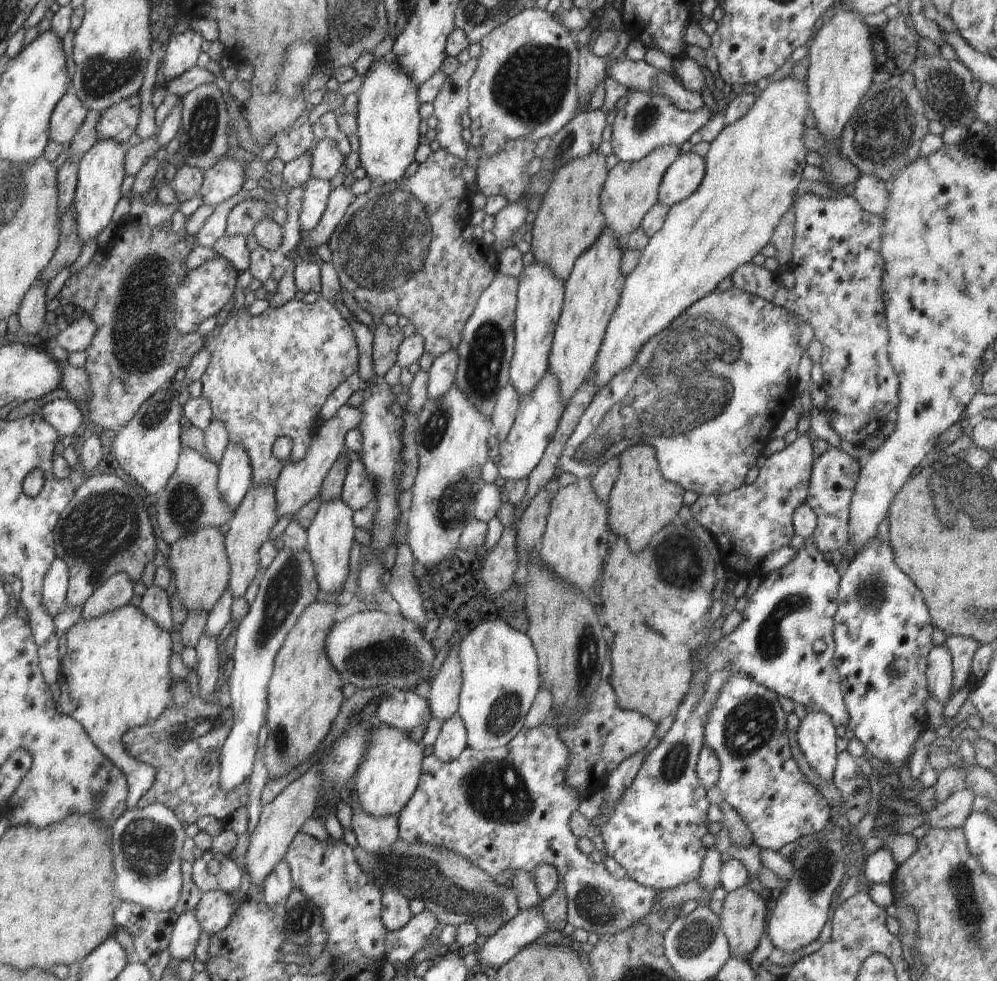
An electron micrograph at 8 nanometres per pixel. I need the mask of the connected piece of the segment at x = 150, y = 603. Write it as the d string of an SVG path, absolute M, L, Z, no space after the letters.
M152 584L142 596L139 608L152 622L156 622L158 628L171 632L173 631L173 619L169 596L169 591L160 590L156 584Z

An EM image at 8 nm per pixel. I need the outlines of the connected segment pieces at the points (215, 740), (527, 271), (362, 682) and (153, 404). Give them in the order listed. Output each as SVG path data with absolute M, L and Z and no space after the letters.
M172 653L169 669L170 678L172 678L173 687L176 688L178 696L178 700L174 702L175 705L167 708L154 722L130 728L121 738L122 746L124 746L128 756L132 756L134 760L139 760L144 764L148 764L148 766L152 766L155 770L152 788L138 800L136 807L144 808L156 803L166 805L180 822L186 821L189 825L198 822L200 818L205 816L211 816L226 822L240 806L247 806L249 803L249 780L246 780L240 786L236 786L232 792L224 792L222 786L220 786L221 750L224 746L224 741L232 730L232 724L234 724L233 712L227 703L221 703L219 696L216 696L216 694L212 694L210 702L204 702L201 699L198 695L198 673L188 668L182 662L179 654Z
M542 262L524 266L520 273L515 308L515 349L509 366L509 382L519 396L530 394L546 374L553 334L563 307L565 282L558 280L552 270Z
M370 608L352 614L342 622L335 622L326 636L326 654L328 660L340 673L343 684L354 684L356 688L376 688L384 685L387 689L414 691L424 682L430 682L431 670L436 650L432 642L424 636L424 631L416 622L404 618L402 614L390 614L383 610Z
M164 388L158 390L142 403L132 420L122 426L114 436L112 450L120 468L136 480L148 494L159 494L168 485L168 480L176 470L182 445L180 420L185 415L183 406L178 402L177 392Z

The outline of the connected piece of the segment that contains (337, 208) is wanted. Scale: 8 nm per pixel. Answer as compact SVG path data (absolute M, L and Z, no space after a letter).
M342 184L331 190L326 210L320 219L320 224L312 232L308 233L306 239L308 248L318 248L322 244L328 243L330 236L334 234L336 226L342 222L342 217L346 214L346 210L348 210L354 198L352 186Z

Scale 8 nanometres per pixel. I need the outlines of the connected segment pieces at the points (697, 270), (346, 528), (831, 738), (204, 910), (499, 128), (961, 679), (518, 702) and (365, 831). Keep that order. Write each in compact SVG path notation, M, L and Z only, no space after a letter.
M790 74L784 77L782 80L769 83L764 90L758 90L756 93L757 97L752 104L751 108L734 124L726 125L720 134L711 142L710 150L705 156L705 175L702 184L698 187L698 190L694 191L686 200L679 202L678 204L669 207L669 213L667 214L666 220L660 230L654 236L649 237L648 244L646 248L642 250L638 266L625 277L624 290L621 294L620 302L608 323L605 337L598 351L598 356L596 359L596 391L600 388L604 388L618 372L630 368L640 352L640 348L654 336L658 334L660 330L664 330L666 326L670 326L670 322L674 320L677 316L680 316L684 310L690 308L694 302L700 300L702 297L712 294L716 291L716 286L726 280L728 276L732 276L734 271L742 264L748 264L752 262L752 258L756 256L770 242L774 229L778 226L782 216L788 212L788 210L793 206L795 201L795 193L797 192L798 184L802 182L802 170L806 164L806 155L809 154L806 146L804 146L804 117L808 114L810 108L808 108L808 90L806 87L806 82L804 80L794 80L794 77Z
M341 497L324 499L310 527L307 529L306 550L310 554L314 566L315 581L320 590L333 594L343 588L348 576L350 550L354 544L355 524L352 518L353 510Z
M807 712L801 720L797 741L810 768L824 780L833 782L837 765L836 726L824 712Z
M212 890L202 893L200 902L196 905L195 912L198 924L206 934L216 934L228 927L235 913L234 898L224 890Z
M533 5L482 38L477 67L469 80L467 108L472 134L468 146L478 152L479 158L492 158L510 140L528 138L532 142L538 142L546 136L552 138L575 117L579 112L576 82L580 61L579 48L575 41L573 32L549 12Z
M954 635L947 636L945 644L952 658L952 694L954 694L962 688L967 689L967 683L971 676L972 659L979 644L972 638Z
M490 617L478 624L459 644L462 686L457 714L467 732L467 746L478 751L506 746L523 729L526 715L542 686L534 645L526 633L510 628L500 619L492 620Z
M351 788L349 802L353 816L351 828L356 834L357 844L362 846L372 856L390 852L394 842L399 838L398 816L384 816L374 818L366 814L360 806L360 800L356 798L356 792Z

